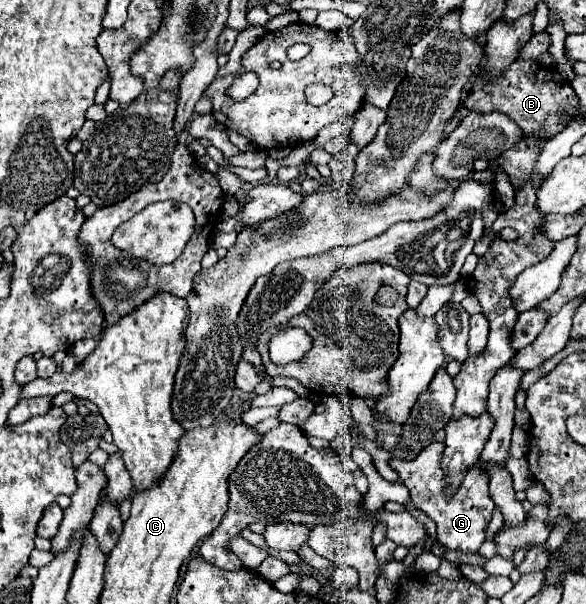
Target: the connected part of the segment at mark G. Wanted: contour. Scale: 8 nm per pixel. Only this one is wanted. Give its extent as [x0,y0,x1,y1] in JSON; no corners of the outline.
[389,443,495,553]

